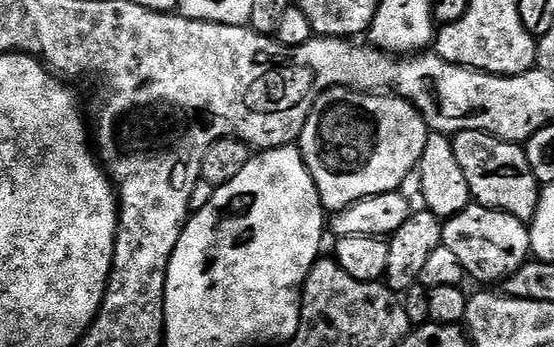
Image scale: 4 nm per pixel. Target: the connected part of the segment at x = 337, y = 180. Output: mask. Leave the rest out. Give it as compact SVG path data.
M331 88L317 98L303 127L303 133L298 138L297 147L317 186L317 194L324 209L334 214L361 198L402 189L407 175L410 172L412 175L418 169L421 150L425 150L428 135L429 129L422 114L400 96L354 92L350 88Z

